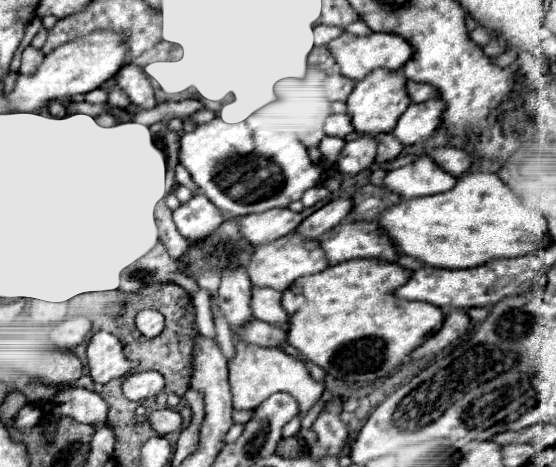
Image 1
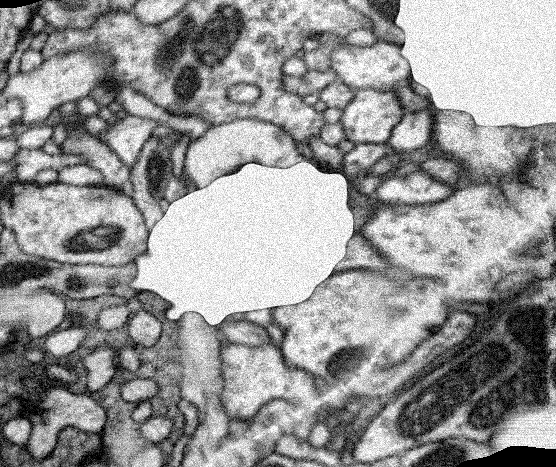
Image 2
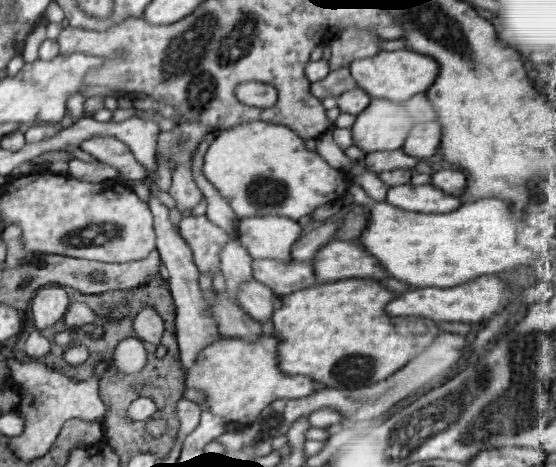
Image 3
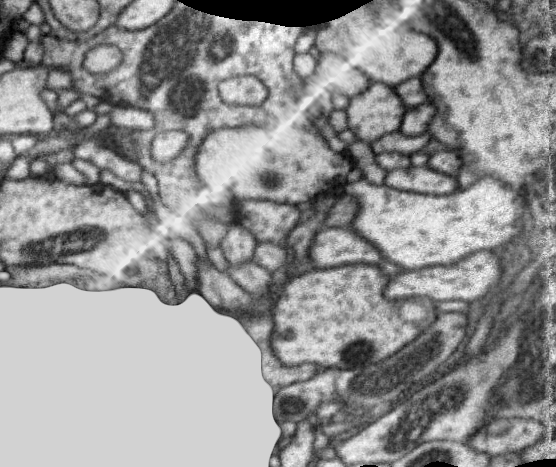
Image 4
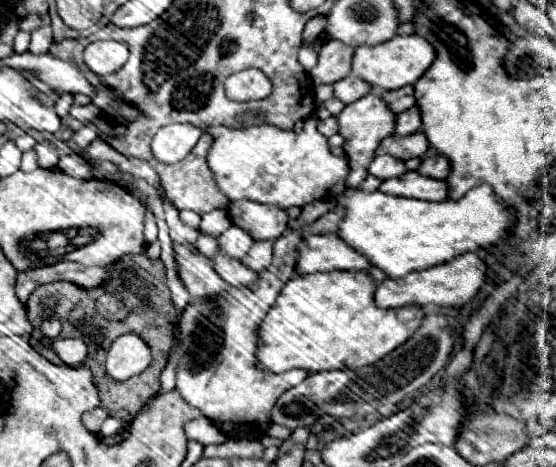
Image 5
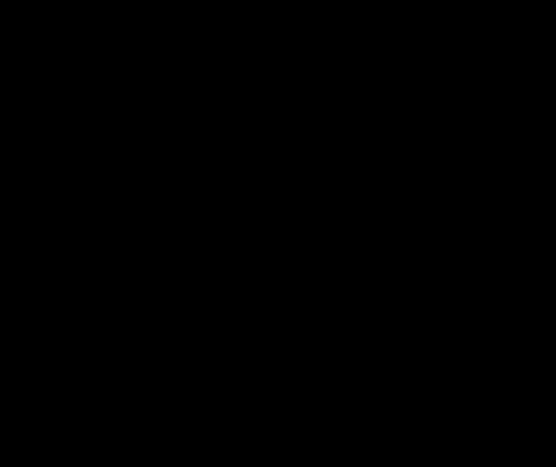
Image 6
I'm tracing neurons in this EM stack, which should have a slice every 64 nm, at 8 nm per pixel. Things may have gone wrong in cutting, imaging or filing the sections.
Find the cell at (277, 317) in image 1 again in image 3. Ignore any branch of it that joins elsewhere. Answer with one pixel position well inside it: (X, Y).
(254, 297)

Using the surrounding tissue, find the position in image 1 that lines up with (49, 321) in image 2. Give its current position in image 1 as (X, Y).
(52, 314)

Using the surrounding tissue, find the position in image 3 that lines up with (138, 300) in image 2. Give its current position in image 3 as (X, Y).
(144, 297)

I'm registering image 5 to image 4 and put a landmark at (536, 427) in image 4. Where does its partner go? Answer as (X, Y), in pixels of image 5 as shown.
(531, 432)

